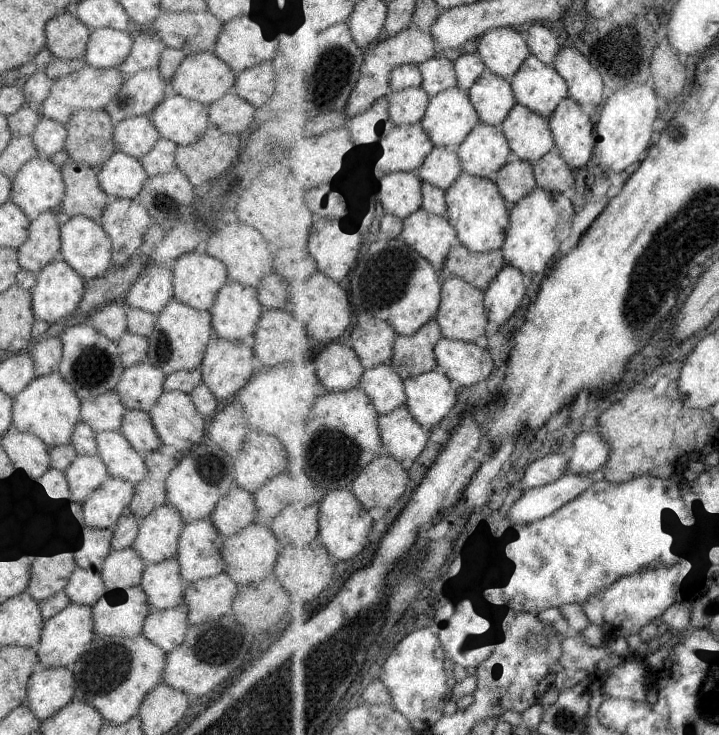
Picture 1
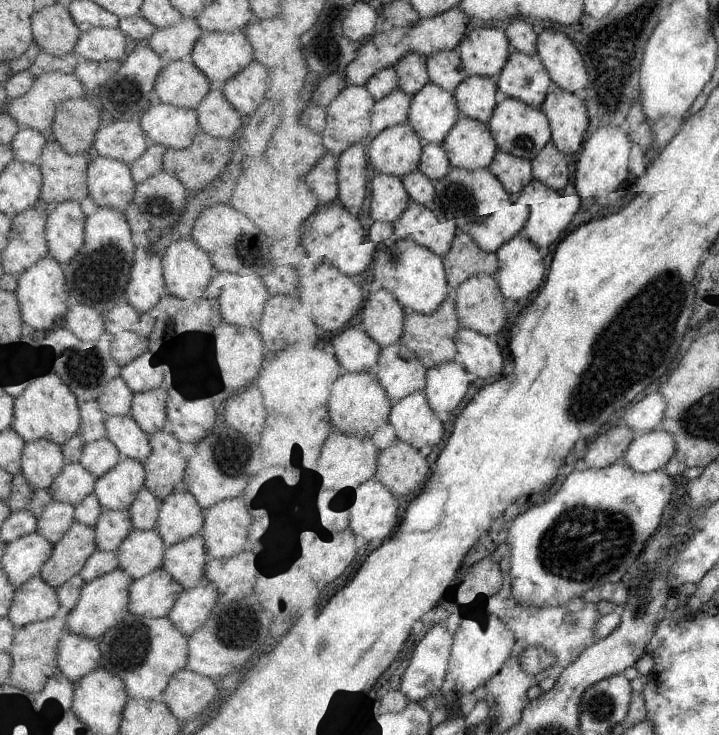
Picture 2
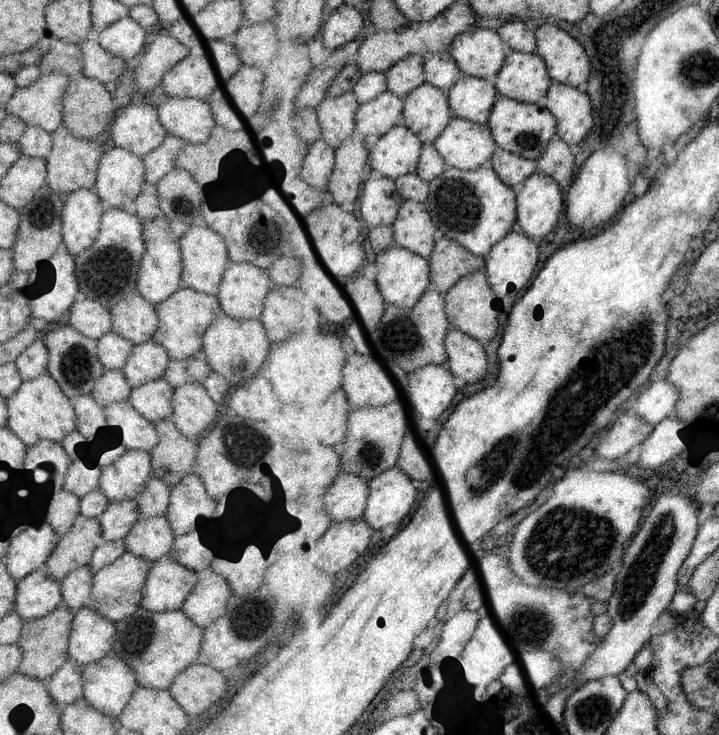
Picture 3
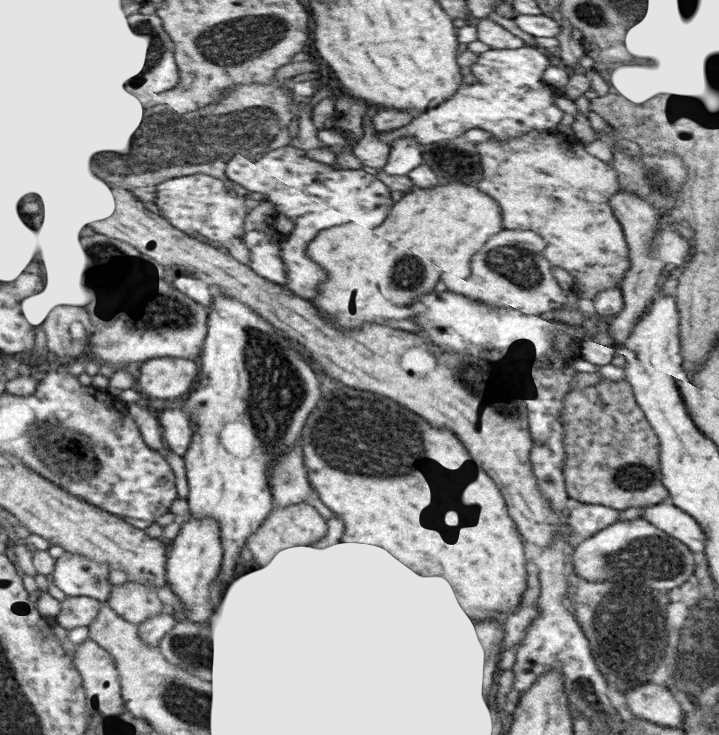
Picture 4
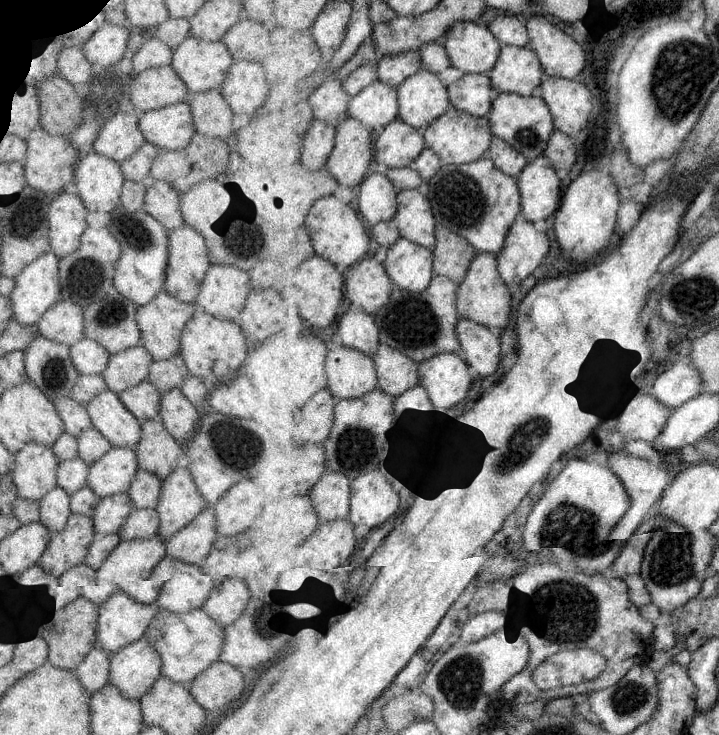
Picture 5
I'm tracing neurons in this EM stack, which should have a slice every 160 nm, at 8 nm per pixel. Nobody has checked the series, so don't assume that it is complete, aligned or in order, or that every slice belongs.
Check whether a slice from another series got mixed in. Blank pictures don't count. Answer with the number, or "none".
4

